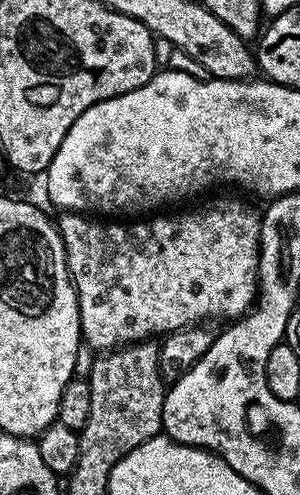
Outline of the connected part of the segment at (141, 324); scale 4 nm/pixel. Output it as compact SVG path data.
M224 201L221 205L212 205L209 209L192 209L189 213L172 213L169 217L152 217L149 221L136 221L133 225L112 225L107 229L103 220L92 215L64 211L59 214L58 228L64 244L64 254L68 264L68 273L72 277L72 286L76 289L78 315L80 316L80 335L83 344L93 351L111 351L122 345L133 345L135 341L155 338L155 333L167 335L177 329L190 329L199 326L207 317L228 317L239 319L252 308L258 292L256 272L260 258L260 218L244 201Z

